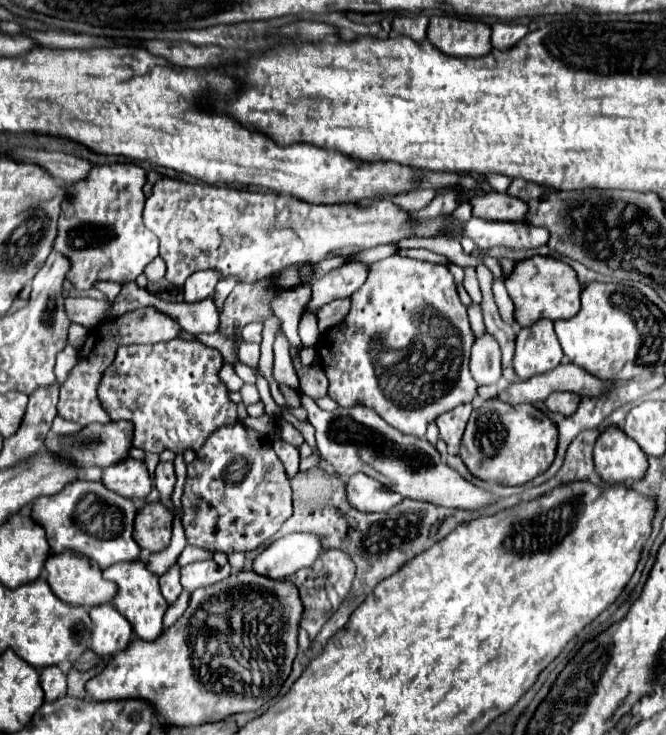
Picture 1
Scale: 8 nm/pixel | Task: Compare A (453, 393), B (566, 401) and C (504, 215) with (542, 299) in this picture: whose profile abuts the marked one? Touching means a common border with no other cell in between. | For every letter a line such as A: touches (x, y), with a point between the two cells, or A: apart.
A: apart
B: apart
C: apart

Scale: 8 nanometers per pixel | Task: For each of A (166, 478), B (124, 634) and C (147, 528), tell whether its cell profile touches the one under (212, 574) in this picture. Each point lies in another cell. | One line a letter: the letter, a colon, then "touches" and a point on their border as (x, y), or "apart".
A: apart
B: apart
C: apart

